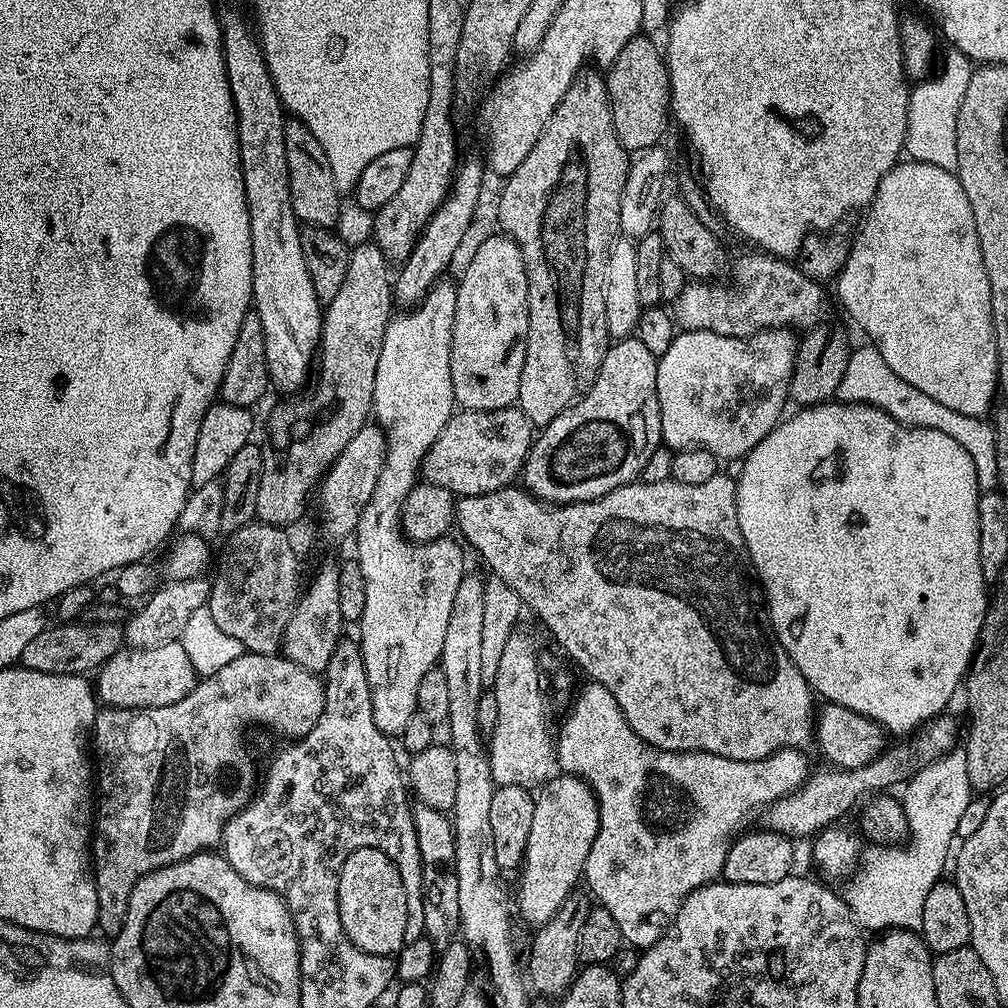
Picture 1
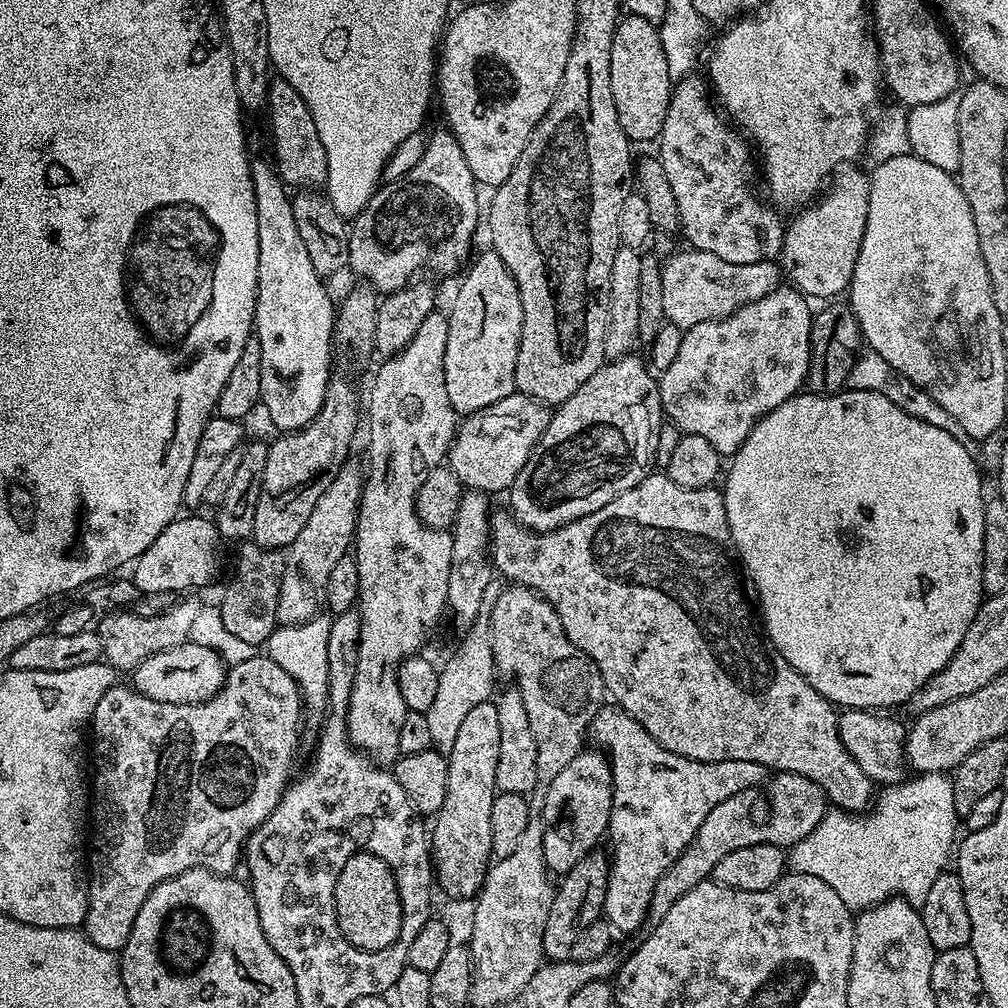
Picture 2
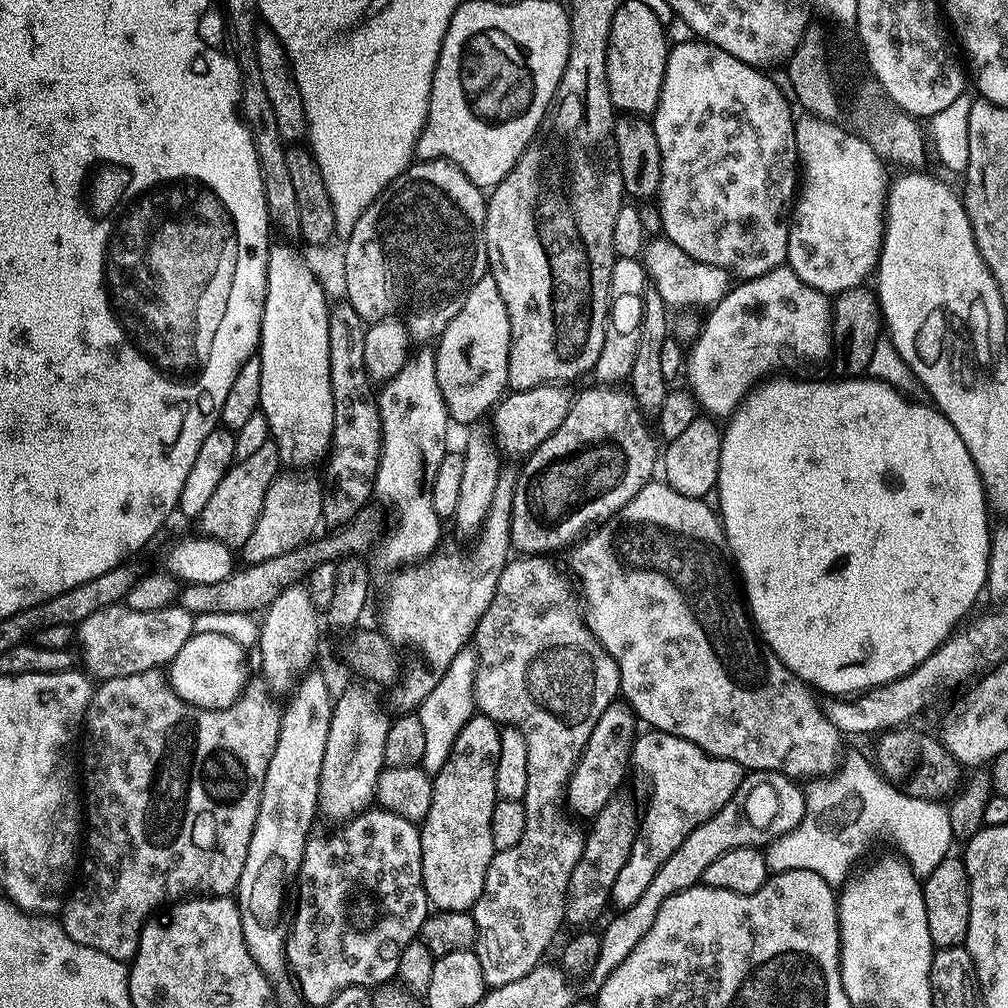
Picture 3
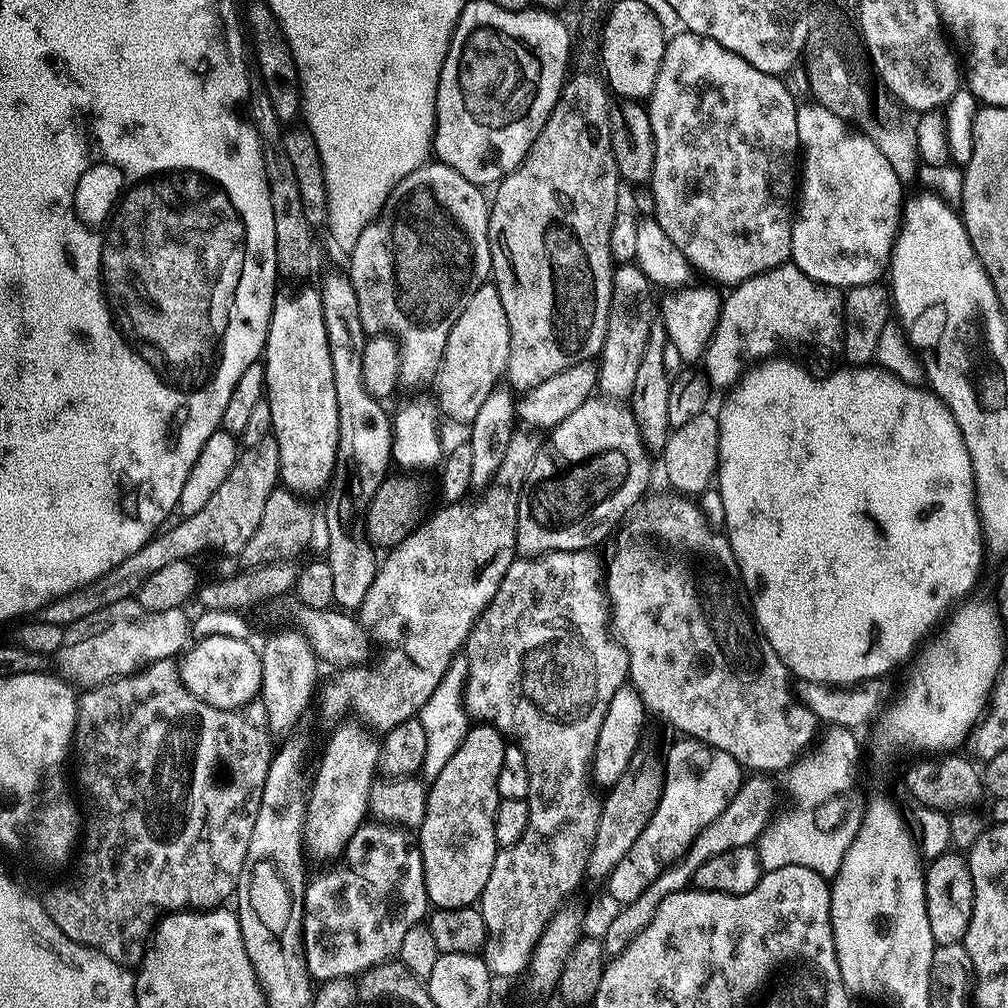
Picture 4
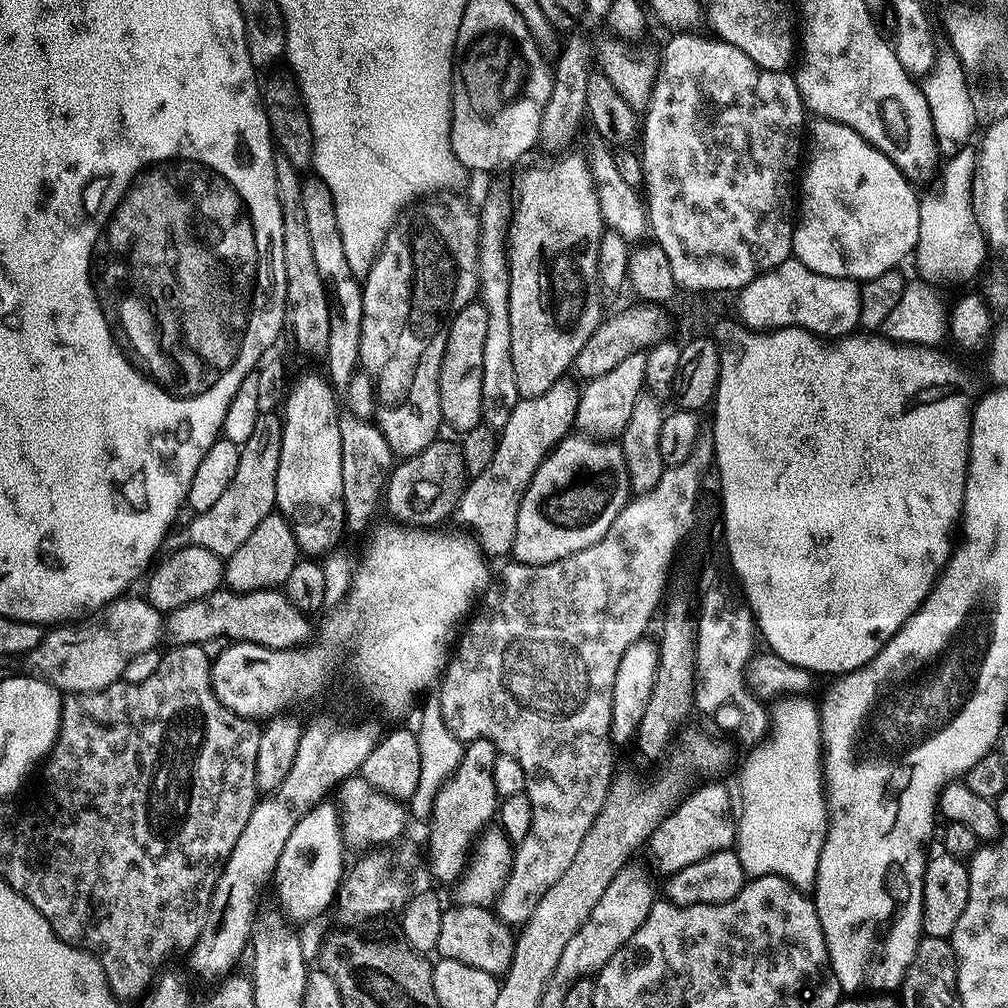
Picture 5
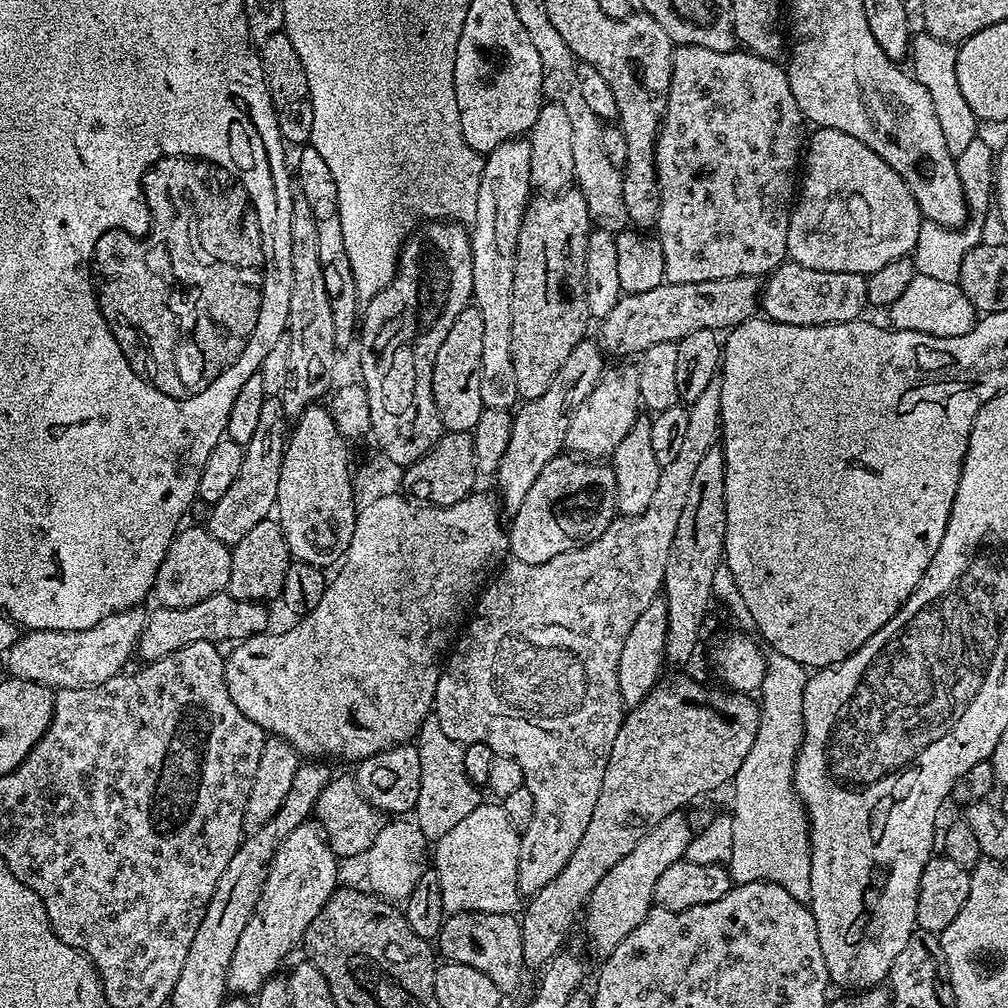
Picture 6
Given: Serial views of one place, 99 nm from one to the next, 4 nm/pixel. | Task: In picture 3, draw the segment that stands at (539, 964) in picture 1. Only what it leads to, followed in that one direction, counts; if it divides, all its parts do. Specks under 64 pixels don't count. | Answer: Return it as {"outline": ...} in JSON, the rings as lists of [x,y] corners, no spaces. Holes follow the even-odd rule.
{"outline":[[[614,798],[606,802],[606,806],[591,819],[592,833],[584,836],[584,849],[578,858],[578,866],[574,866],[574,874],[570,874],[568,894],[564,897],[564,919],[569,925],[591,925],[588,923],[604,907],[609,907],[614,881],[617,880],[622,866],[626,866],[626,858],[630,858],[638,827],[638,812],[620,799]]]}

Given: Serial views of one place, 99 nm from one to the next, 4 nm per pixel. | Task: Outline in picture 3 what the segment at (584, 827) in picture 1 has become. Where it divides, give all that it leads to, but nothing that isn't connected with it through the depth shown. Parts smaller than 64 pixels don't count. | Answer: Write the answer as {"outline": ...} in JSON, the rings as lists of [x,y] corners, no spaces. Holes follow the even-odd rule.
{"outline":[[[614,702],[606,710],[602,710],[602,718],[598,718],[598,726],[594,726],[594,734],[590,734],[590,742],[580,755],[580,760],[568,780],[566,808],[576,816],[593,818],[617,795],[624,775],[630,772],[632,741],[638,734],[637,717],[627,703]]]}

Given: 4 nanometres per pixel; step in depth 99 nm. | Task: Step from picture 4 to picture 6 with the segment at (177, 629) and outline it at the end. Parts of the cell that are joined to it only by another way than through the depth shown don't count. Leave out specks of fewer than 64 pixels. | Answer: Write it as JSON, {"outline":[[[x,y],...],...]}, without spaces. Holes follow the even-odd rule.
{"outline":[[[143,607],[127,608],[113,616],[102,618],[100,624],[86,630],[28,630],[6,654],[9,677],[45,684],[50,689],[89,688],[98,686],[110,678],[121,675],[128,659],[136,652],[136,643],[148,621],[148,612]]]}

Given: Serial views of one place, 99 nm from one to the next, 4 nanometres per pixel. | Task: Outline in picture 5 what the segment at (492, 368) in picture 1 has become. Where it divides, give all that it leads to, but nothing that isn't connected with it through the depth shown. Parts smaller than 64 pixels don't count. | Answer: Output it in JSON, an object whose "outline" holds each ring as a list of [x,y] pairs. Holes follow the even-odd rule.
{"outline":[[[473,302],[456,315],[450,326],[446,350],[442,354],[442,366],[438,378],[440,415],[442,420],[456,427],[463,434],[481,427],[482,417],[482,348],[486,342],[486,326],[490,318],[486,306]]]}

